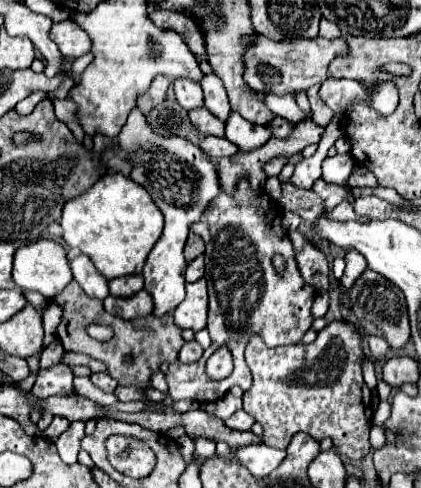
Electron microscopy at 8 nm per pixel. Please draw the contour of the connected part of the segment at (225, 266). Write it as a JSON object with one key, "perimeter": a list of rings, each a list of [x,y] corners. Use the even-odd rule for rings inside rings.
{"perimeter":[[[245,180],[239,182],[237,194],[231,198],[221,192],[197,226],[205,228],[205,234],[199,234],[205,240],[205,278],[209,284],[209,322],[207,330],[211,332],[211,346],[195,364],[173,362],[167,372],[169,396],[173,400],[197,400],[197,402],[215,402],[231,386],[239,384],[243,390],[251,386],[251,372],[245,364],[243,350],[251,332],[259,332],[269,348],[283,344],[297,344],[301,336],[311,328],[311,304],[315,300],[315,290],[307,288],[303,282],[295,258],[293,246],[287,232],[281,226],[281,208],[277,202],[255,198],[249,192]],[[281,254],[285,258],[285,270],[277,272],[273,266],[273,256]],[[229,344],[235,360],[235,370],[229,378],[213,382],[205,374],[207,358],[221,346]]]}

